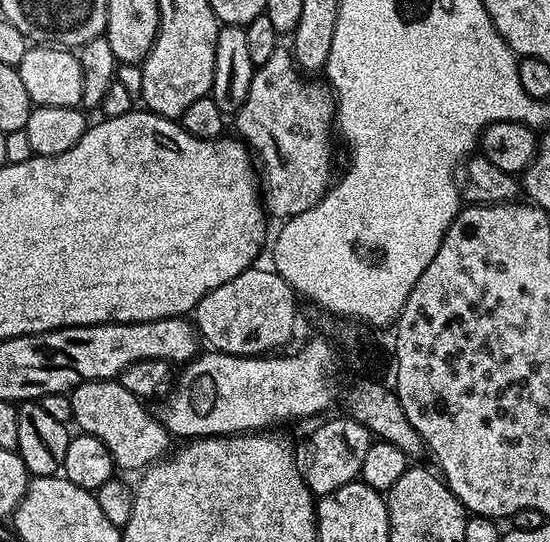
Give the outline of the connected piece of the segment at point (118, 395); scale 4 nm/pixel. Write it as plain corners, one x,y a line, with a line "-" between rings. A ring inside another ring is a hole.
119,380
87,381
70,394
72,398
72,421
81,433
106,443
113,462
124,469
143,471
169,452
170,434
159,416
147,409
141,398
130,395

